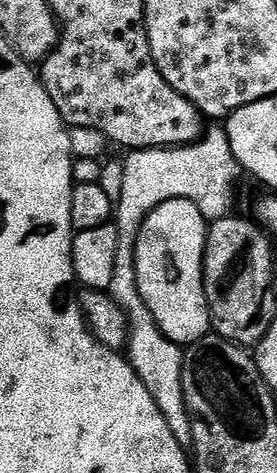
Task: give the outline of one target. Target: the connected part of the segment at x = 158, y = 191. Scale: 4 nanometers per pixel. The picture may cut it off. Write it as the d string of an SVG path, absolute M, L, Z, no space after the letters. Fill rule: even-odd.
M208 128L196 143L185 147L138 148L128 152L121 175L119 193L115 199L115 226L119 233L119 253L115 257L115 273L107 294L125 310L129 320L127 358L135 373L147 385L151 397L159 405L171 433L186 449L193 446L193 416L187 409L183 393L183 365L185 351L161 332L151 317L151 309L139 293L139 281L135 269L135 249L139 229L143 221L163 201L189 200L203 213L207 221L228 219L234 214L236 205L235 185L241 174L241 166L231 149L228 132L224 129Z

